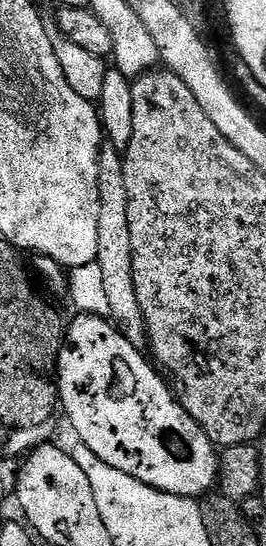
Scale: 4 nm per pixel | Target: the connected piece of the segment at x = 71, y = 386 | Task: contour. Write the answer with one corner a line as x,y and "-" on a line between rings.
79,313
77,317
78,319
74,323
69,323
66,332
66,343
62,345
62,351
58,357
58,396
61,413
66,413
64,415
65,421
70,422
72,428
76,428
76,432
80,432
80,440
84,440
84,444
88,444
88,448
92,448
92,452
96,452
96,456
100,456
100,460
104,460
104,464
112,464
112,468
116,468
120,472
148,484
160,492
168,492
172,496
184,496
185,498
198,500
209,495
220,482
220,454
212,439
204,432
204,428
200,428
200,424
196,424
196,420
192,420
190,413
185,410
181,401
176,397
175,391
173,389
170,391
166,387
167,379
155,369
151,359
147,355
146,359
142,355
143,351
139,347
133,346
118,331
118,327
114,325
113,321
98,318
95,314

